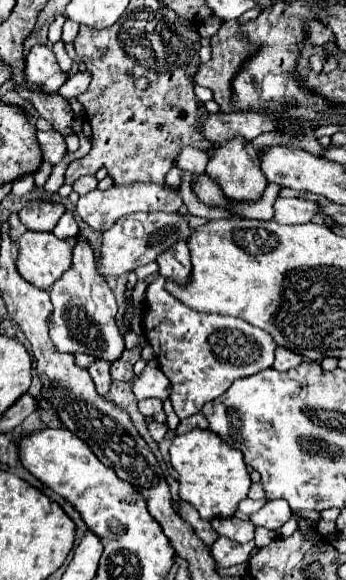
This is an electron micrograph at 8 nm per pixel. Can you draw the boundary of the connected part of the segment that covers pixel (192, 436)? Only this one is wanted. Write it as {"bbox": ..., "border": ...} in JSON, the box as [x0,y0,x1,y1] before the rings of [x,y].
{"bbox":[170,430,250,520],"border":[[[192,430],[184,436],[176,436],[170,446],[170,462],[178,472],[180,500],[192,504],[204,520],[218,516],[230,518],[248,494],[250,476],[242,452],[228,448],[228,444],[224,444],[218,436],[212,436],[208,430]]]}

